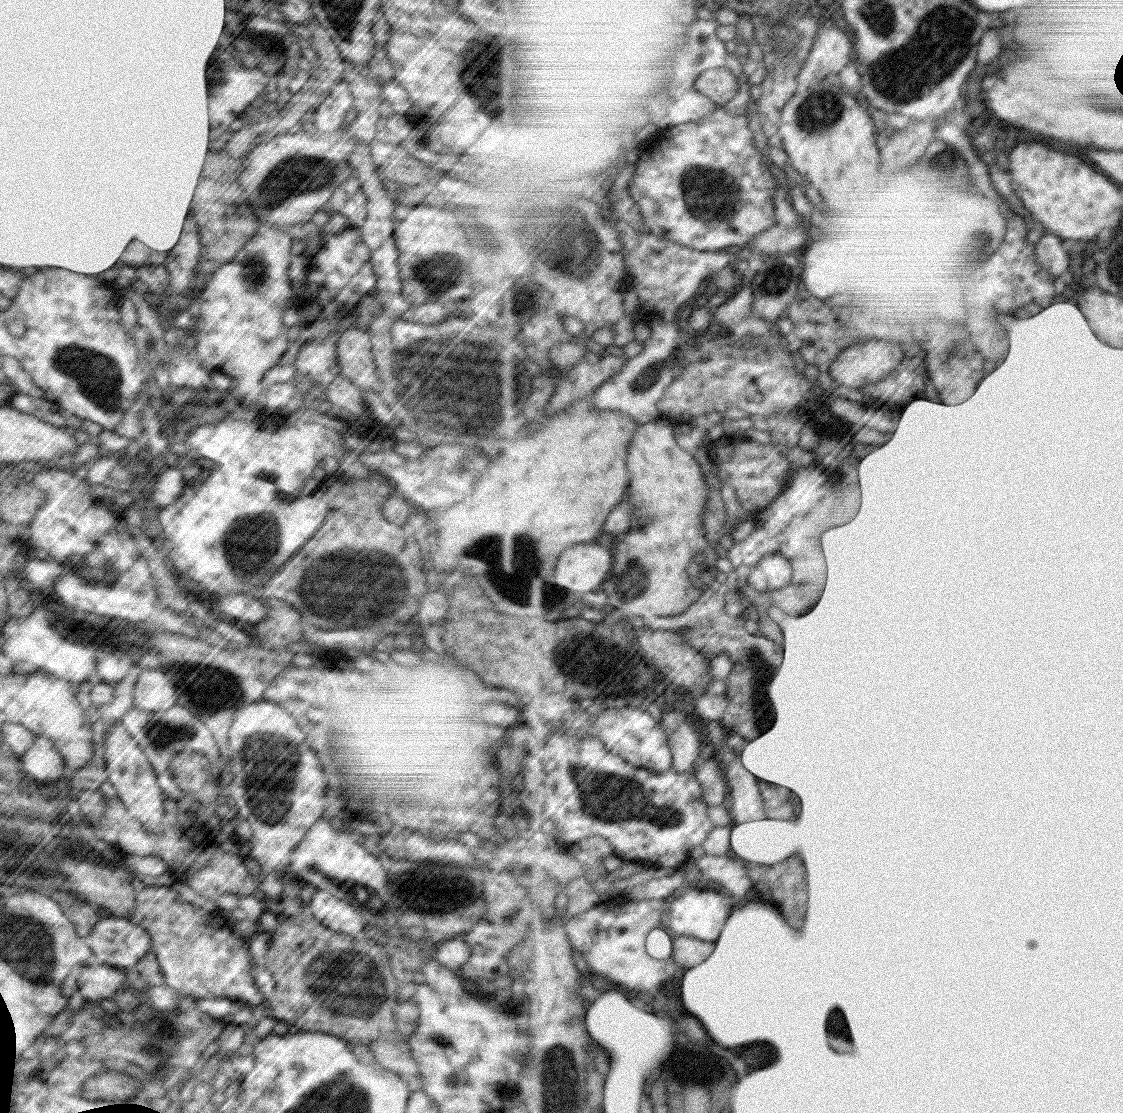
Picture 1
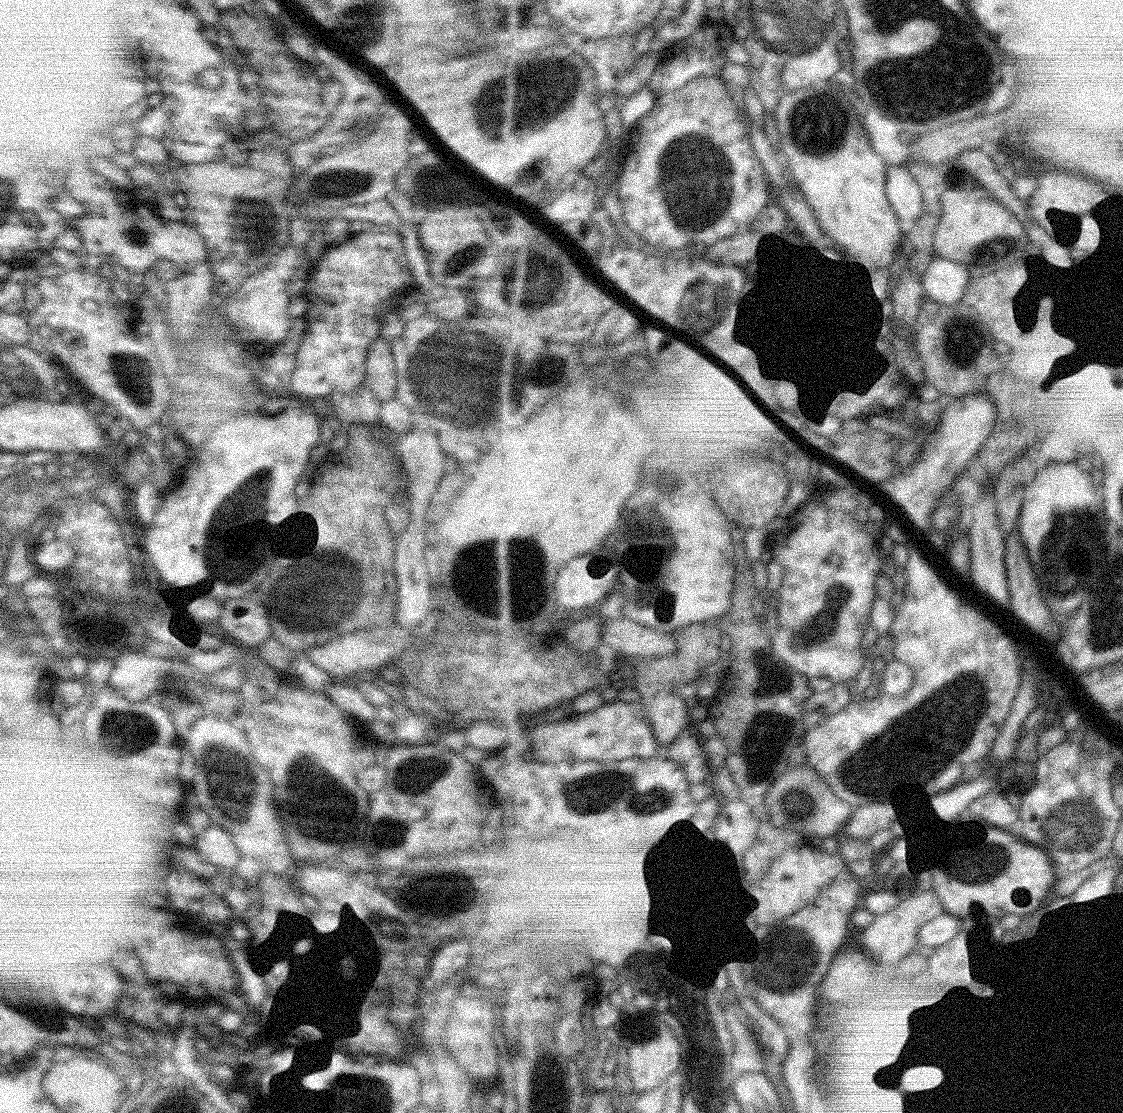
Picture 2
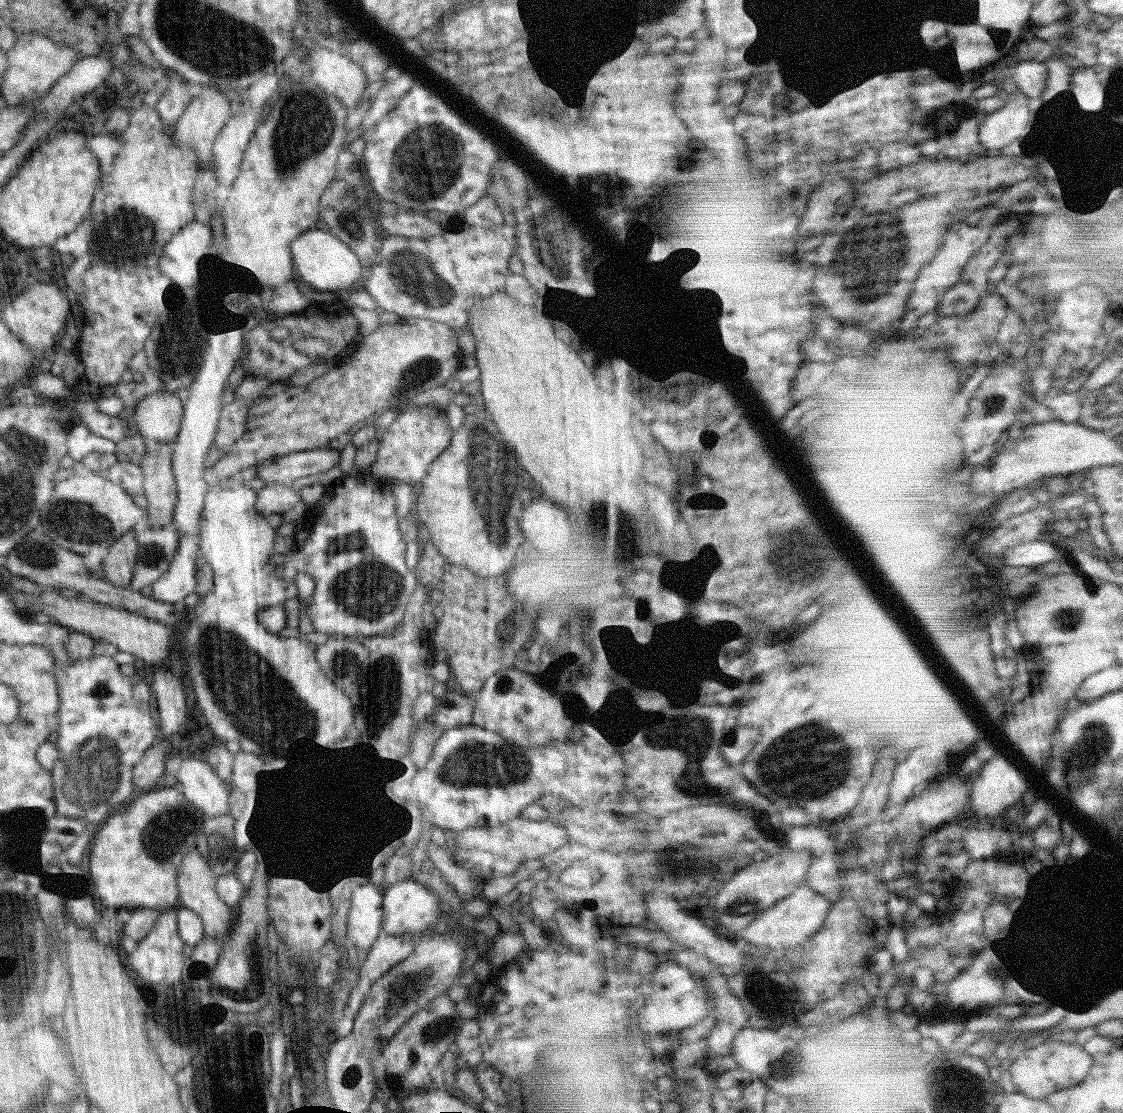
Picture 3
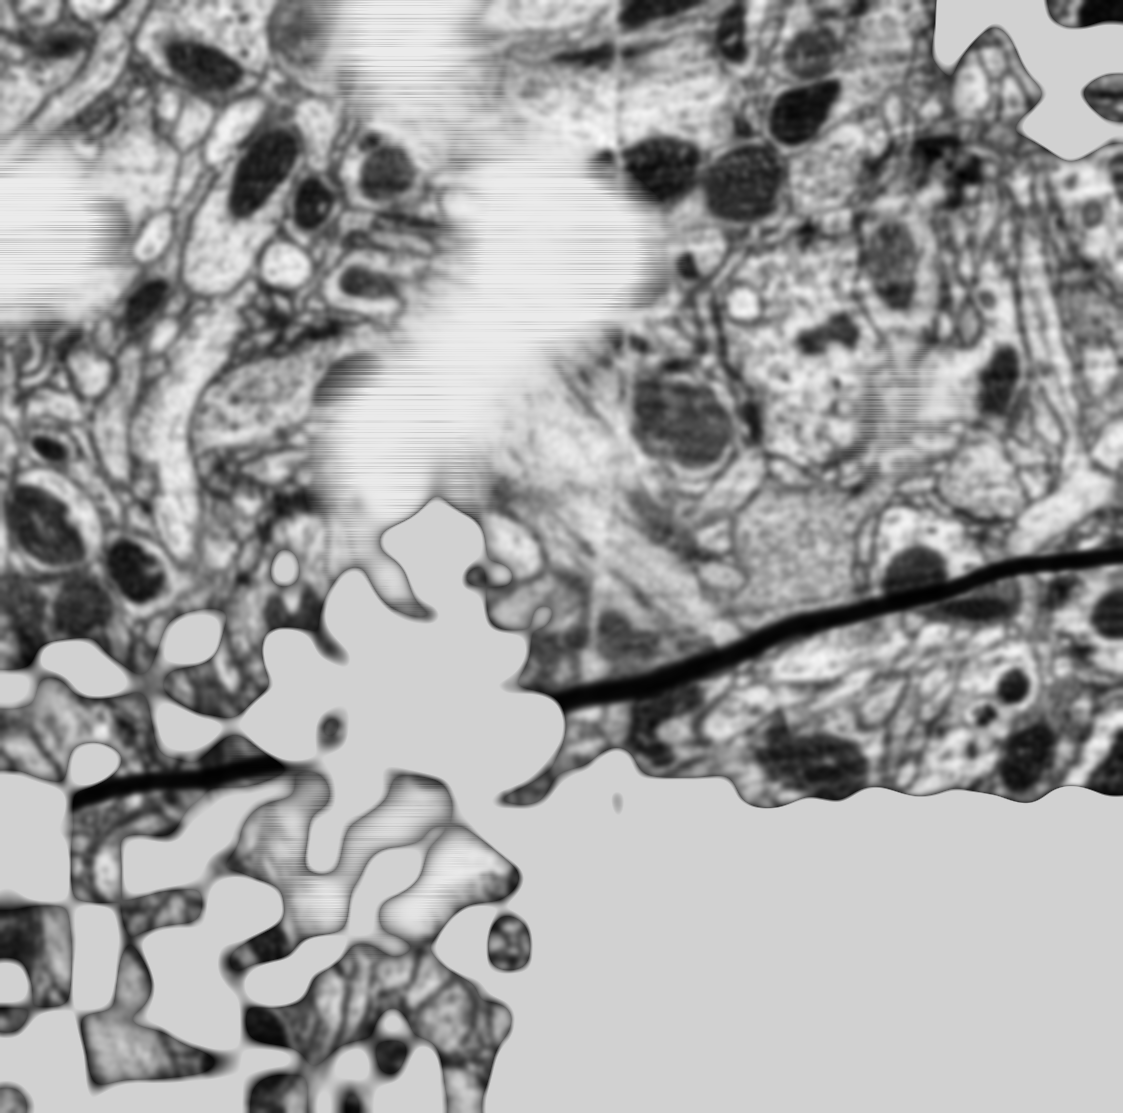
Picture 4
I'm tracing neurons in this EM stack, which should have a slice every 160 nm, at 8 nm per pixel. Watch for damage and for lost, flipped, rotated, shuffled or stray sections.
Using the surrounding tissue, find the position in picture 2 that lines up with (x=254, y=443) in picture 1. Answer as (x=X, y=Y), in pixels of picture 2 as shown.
(x=273, y=431)

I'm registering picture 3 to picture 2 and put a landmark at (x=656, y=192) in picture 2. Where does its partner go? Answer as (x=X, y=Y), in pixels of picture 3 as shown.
(x=462, y=172)

